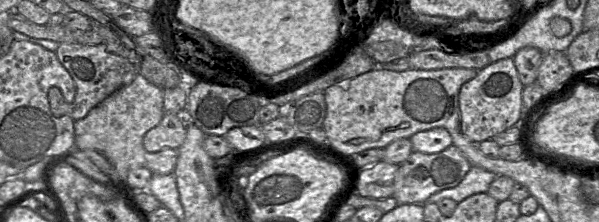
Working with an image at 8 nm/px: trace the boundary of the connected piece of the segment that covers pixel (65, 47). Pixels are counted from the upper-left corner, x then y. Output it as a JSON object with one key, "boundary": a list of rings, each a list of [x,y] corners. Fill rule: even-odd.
{"boundary":[[[62,43],[55,53],[76,85],[76,95],[72,103],[66,102],[57,87],[49,89],[49,105],[55,117],[68,115],[74,121],[84,118],[91,109],[118,89],[130,84],[137,75],[135,66],[128,59],[108,51],[104,43],[97,45]]]}

